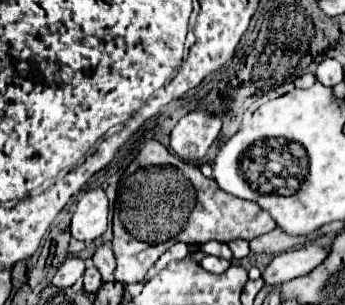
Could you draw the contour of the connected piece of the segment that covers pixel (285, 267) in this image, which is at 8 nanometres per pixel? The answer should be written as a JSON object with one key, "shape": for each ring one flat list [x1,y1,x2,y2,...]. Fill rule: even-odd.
{"shape":[[315,243,297,247,293,251,285,251,273,257,273,261,263,269,261,279,265,281,265,285,279,285,295,277,303,277,309,271,313,271,317,265,321,265,325,257,327,249]]}

